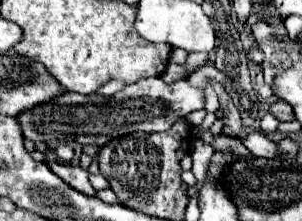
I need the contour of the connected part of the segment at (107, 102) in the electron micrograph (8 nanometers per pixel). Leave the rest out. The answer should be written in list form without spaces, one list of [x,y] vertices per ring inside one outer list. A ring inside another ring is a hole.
[[[147,77],[135,83],[125,85],[111,97],[93,95],[77,95],[63,93],[55,101],[33,107],[33,111],[25,111],[17,117],[23,129],[23,137],[37,141],[71,141],[75,139],[81,145],[99,145],[103,147],[113,137],[121,137],[133,131],[167,131],[177,119],[185,119],[191,111],[205,109],[203,91],[191,85],[187,79],[179,79],[175,83],[165,83],[161,77]]]

